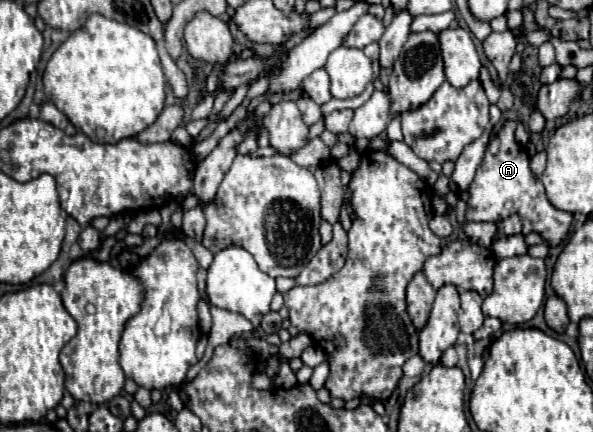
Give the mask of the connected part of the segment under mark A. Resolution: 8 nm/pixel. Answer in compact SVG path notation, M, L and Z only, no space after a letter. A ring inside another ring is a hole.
M506 120L498 134L490 140L486 156L476 172L476 178L472 180L468 188L468 202L466 202L466 220L468 222L498 222L502 218L508 218L510 214L522 214L522 234L538 232L548 246L558 246L570 230L572 224L572 214L554 208L550 202L546 202L546 192L542 182L532 174L530 168L530 156L524 146L520 146L514 138L516 130L516 120ZM538 208L538 216L536 214ZM544 214L544 216L542 216ZM560 230L566 232L562 234Z

